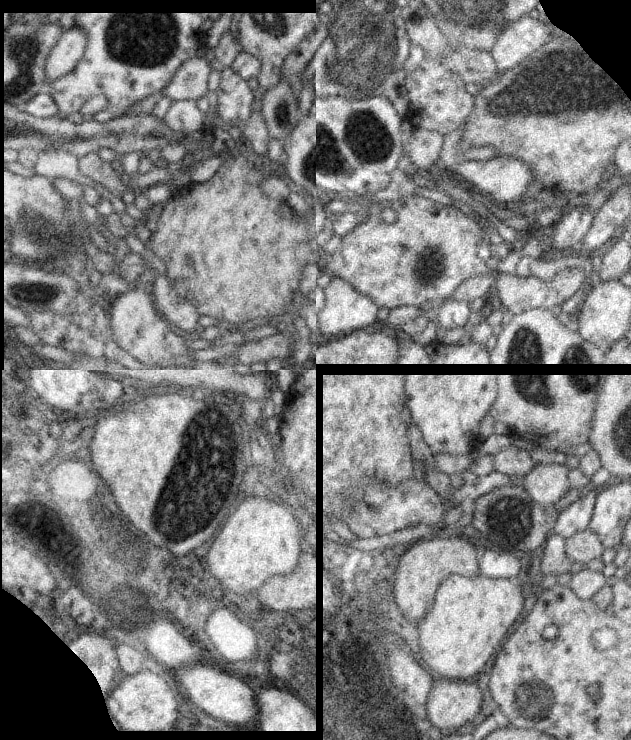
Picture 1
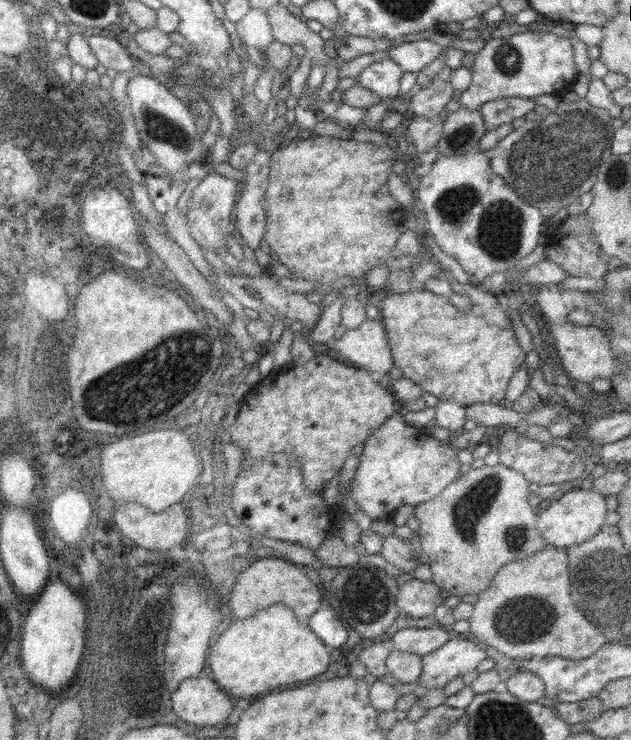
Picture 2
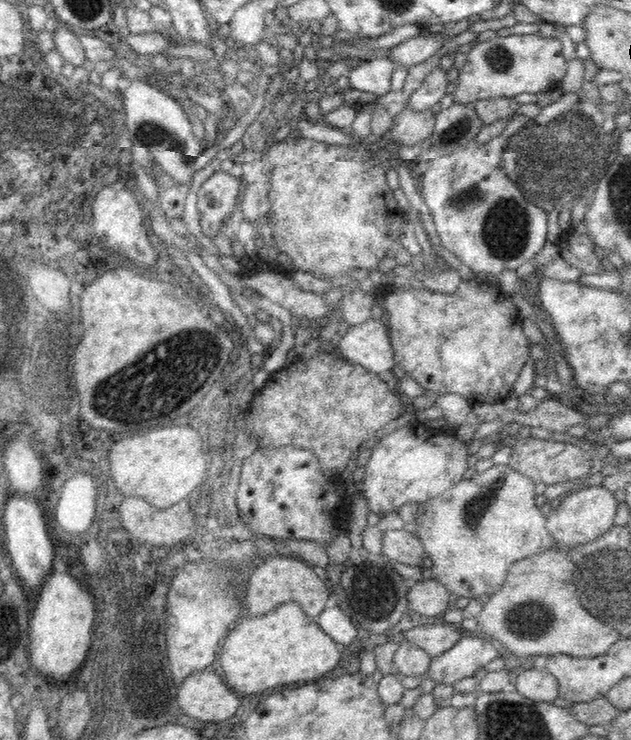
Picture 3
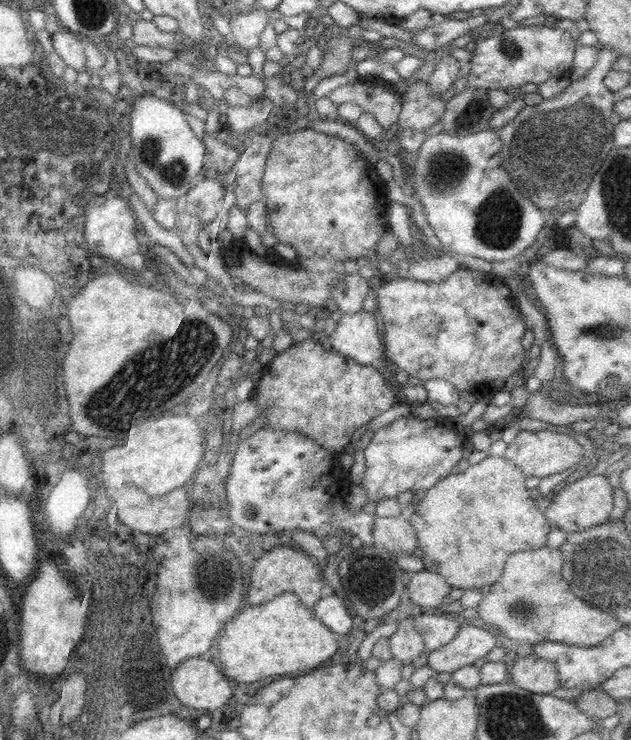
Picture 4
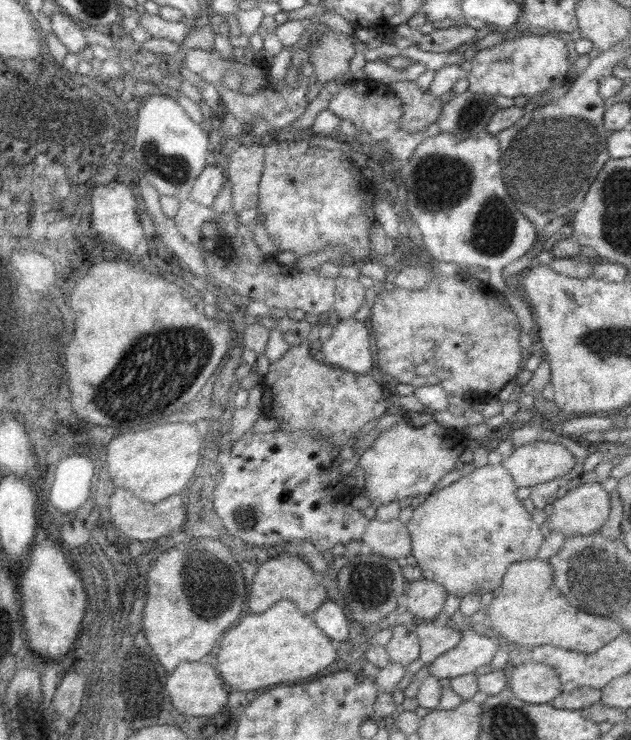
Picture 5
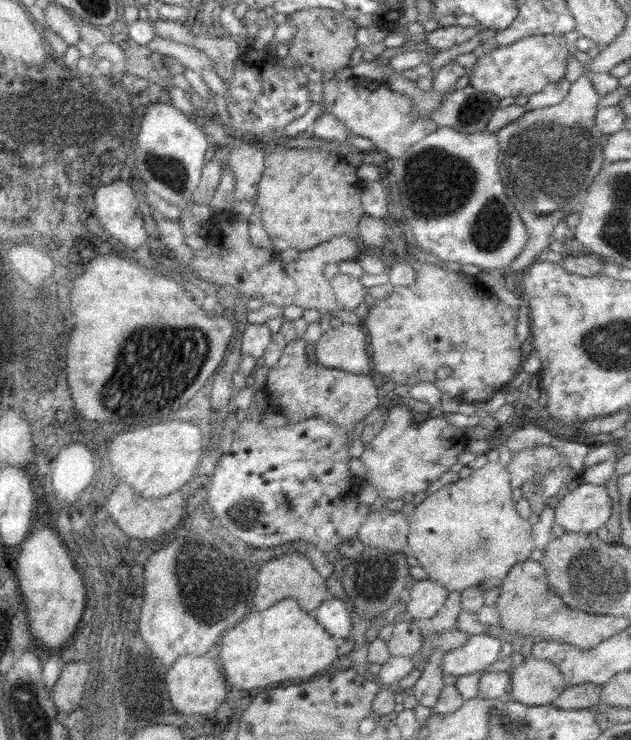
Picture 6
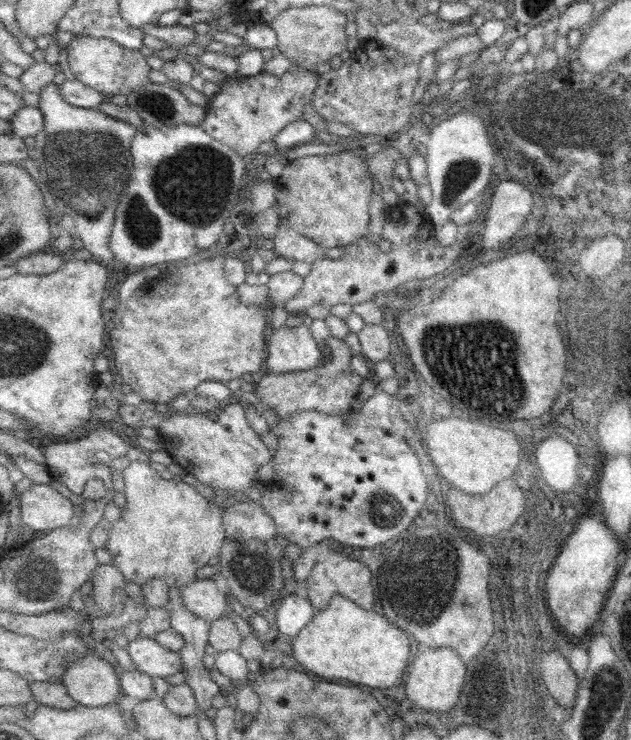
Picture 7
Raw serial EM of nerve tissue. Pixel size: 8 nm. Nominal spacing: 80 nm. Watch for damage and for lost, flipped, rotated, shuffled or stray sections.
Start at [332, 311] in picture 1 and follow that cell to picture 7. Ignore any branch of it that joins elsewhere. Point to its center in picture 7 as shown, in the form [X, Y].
[292, 349]

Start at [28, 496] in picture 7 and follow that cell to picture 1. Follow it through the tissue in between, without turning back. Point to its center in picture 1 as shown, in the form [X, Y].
[604, 317]

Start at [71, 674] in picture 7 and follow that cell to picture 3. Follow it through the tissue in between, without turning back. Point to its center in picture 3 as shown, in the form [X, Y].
[537, 685]

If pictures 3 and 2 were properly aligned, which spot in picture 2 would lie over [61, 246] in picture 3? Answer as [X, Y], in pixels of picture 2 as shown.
[53, 246]

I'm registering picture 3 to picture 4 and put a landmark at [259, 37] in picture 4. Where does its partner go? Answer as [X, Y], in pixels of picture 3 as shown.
[254, 28]

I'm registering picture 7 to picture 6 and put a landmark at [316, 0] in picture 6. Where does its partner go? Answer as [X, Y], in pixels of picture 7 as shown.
[314, 0]

